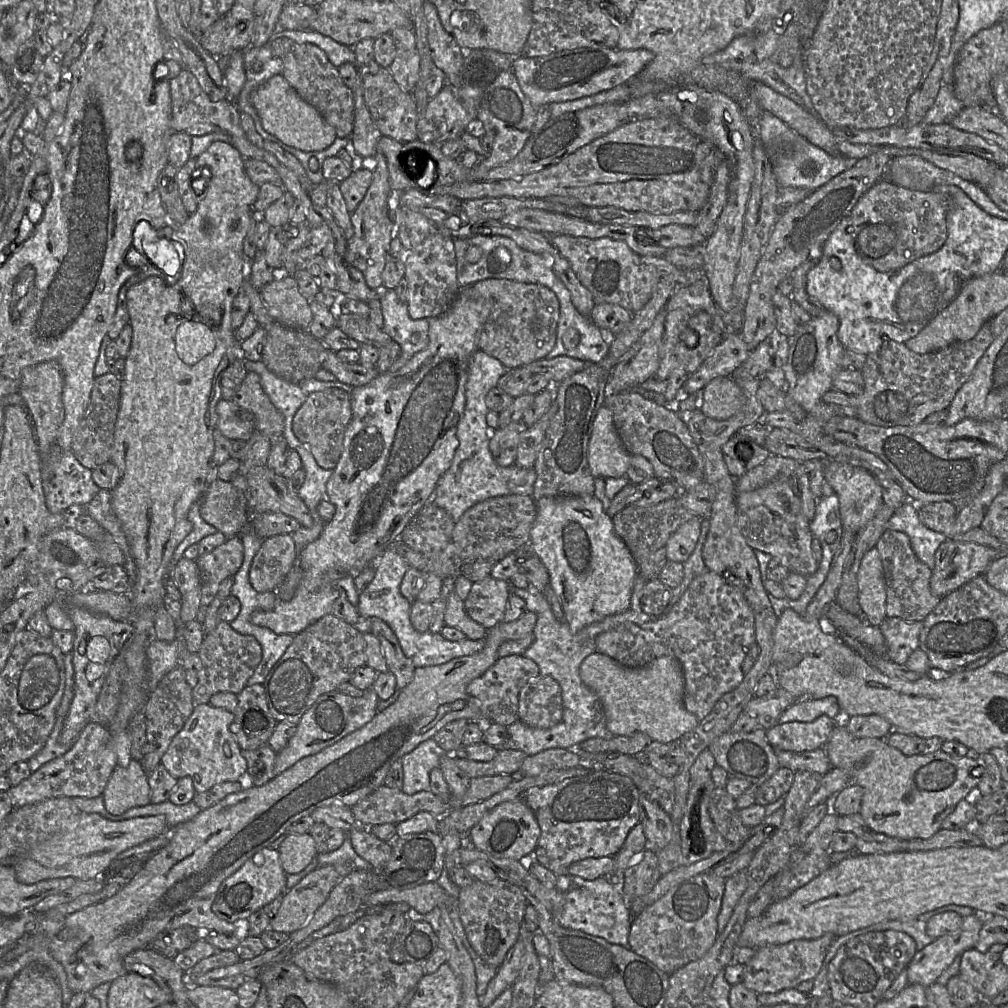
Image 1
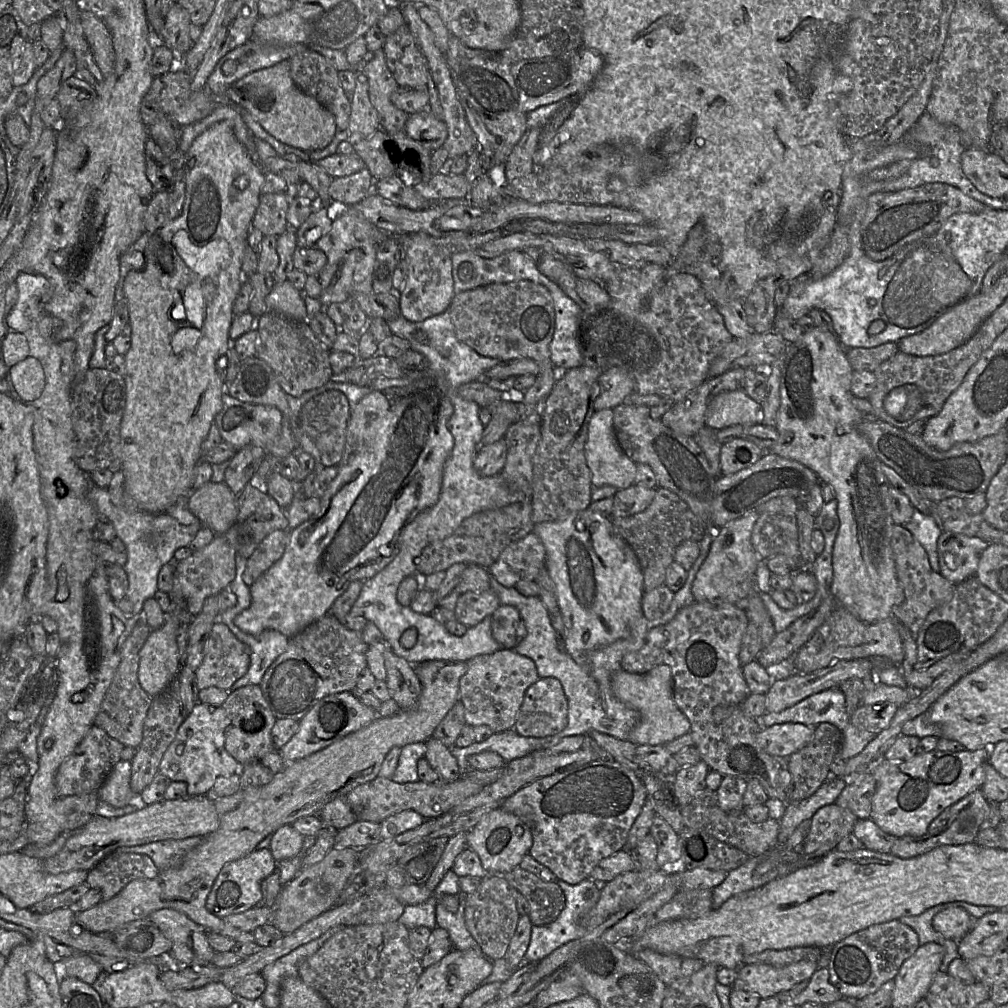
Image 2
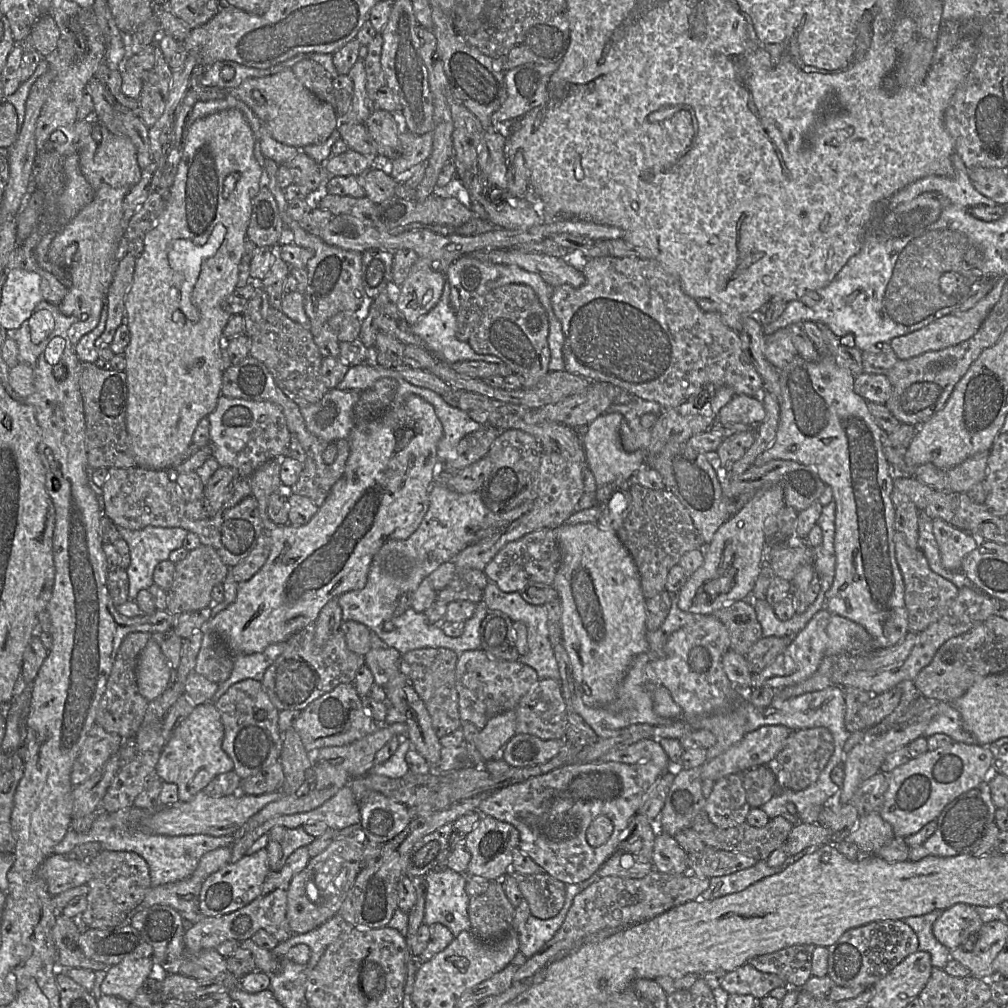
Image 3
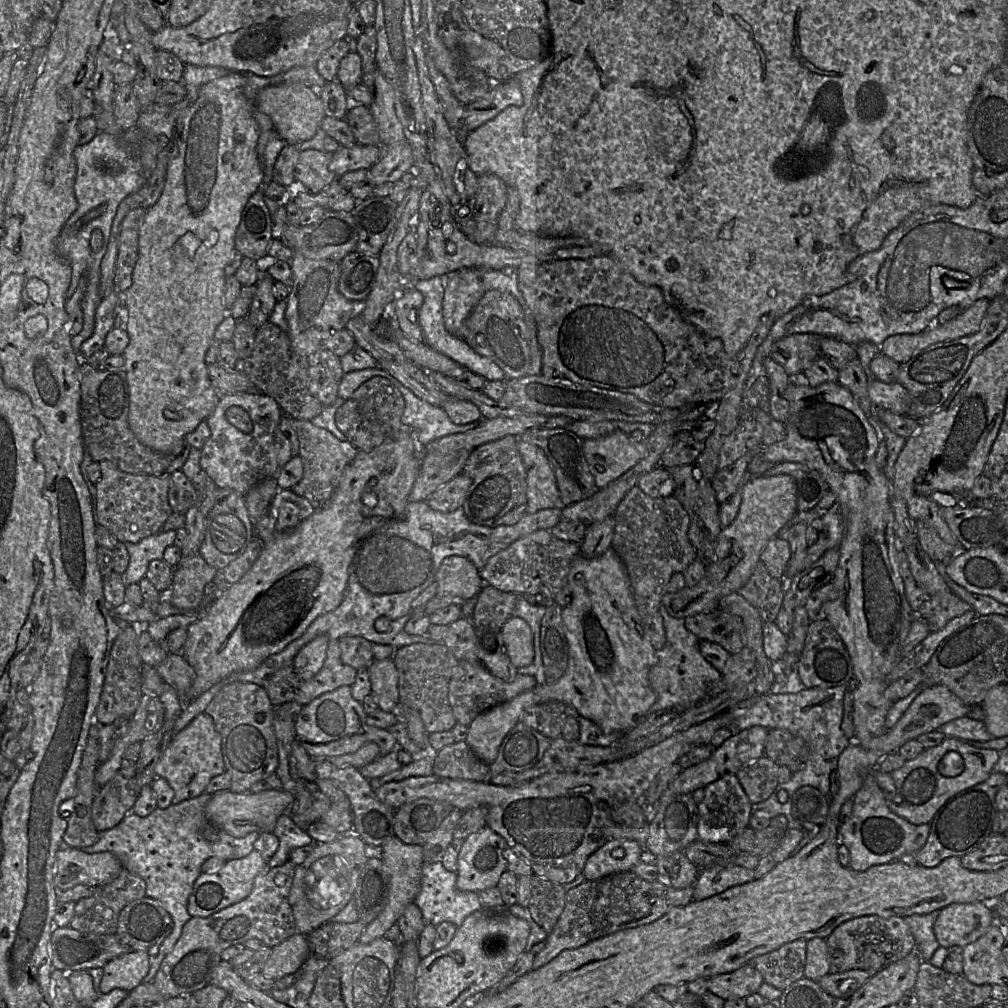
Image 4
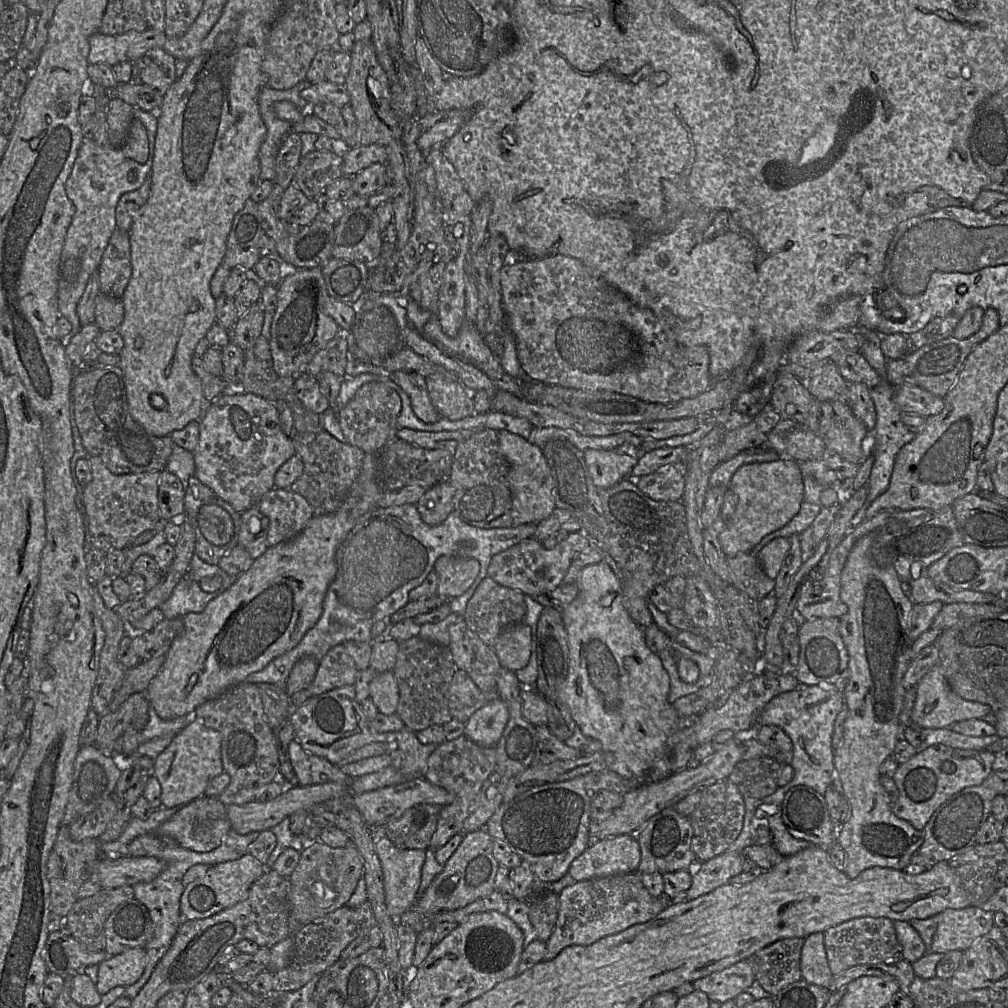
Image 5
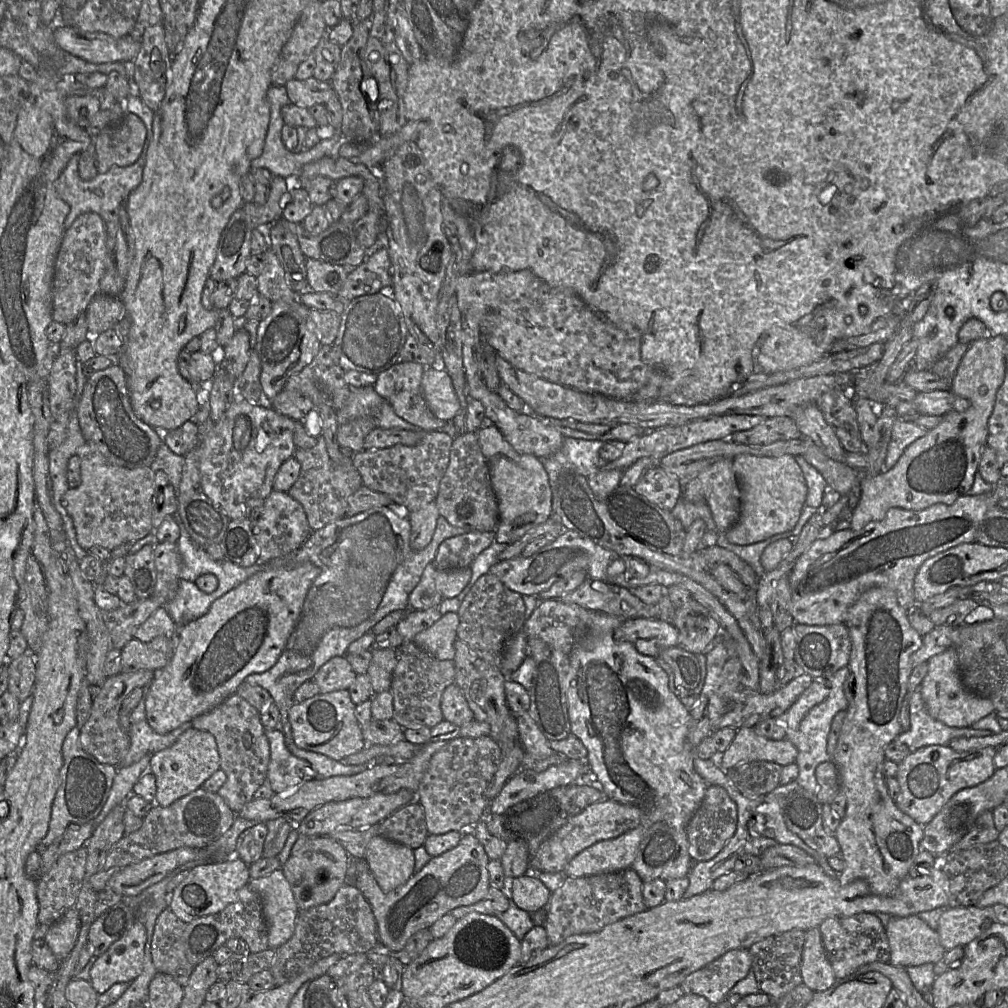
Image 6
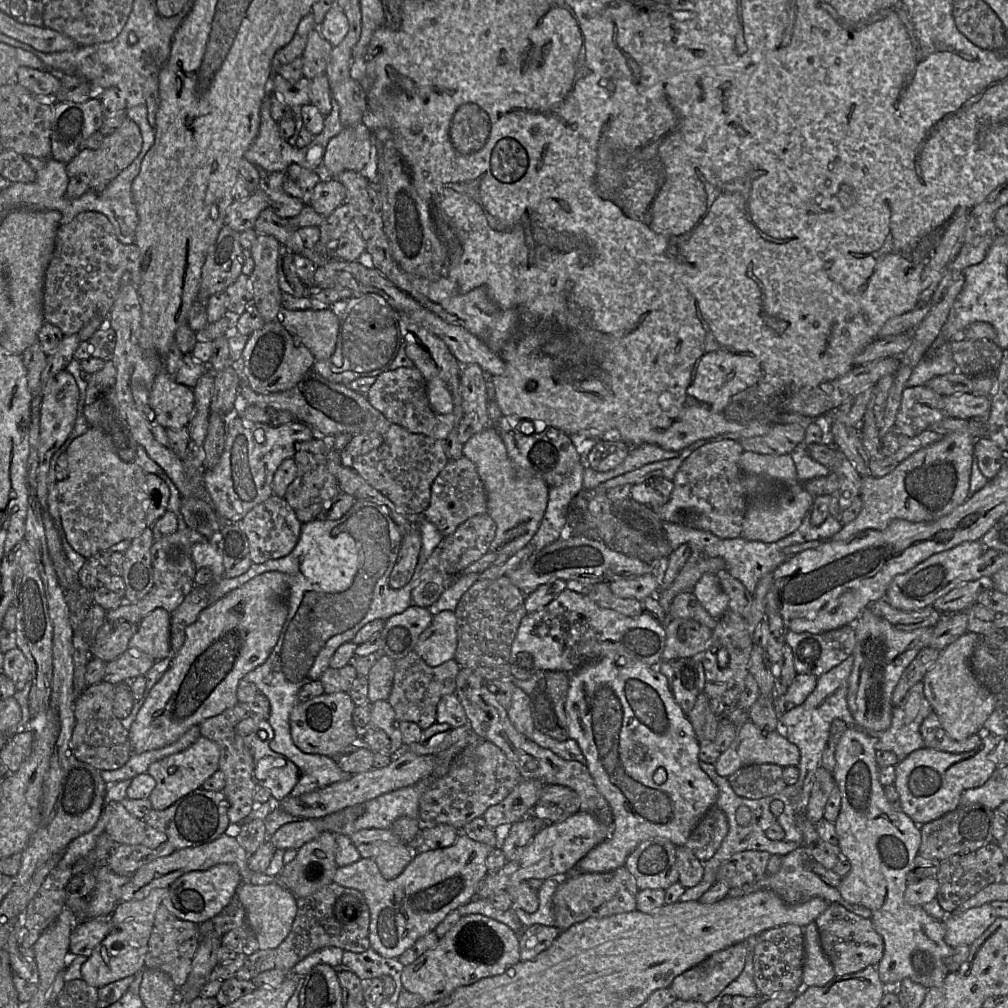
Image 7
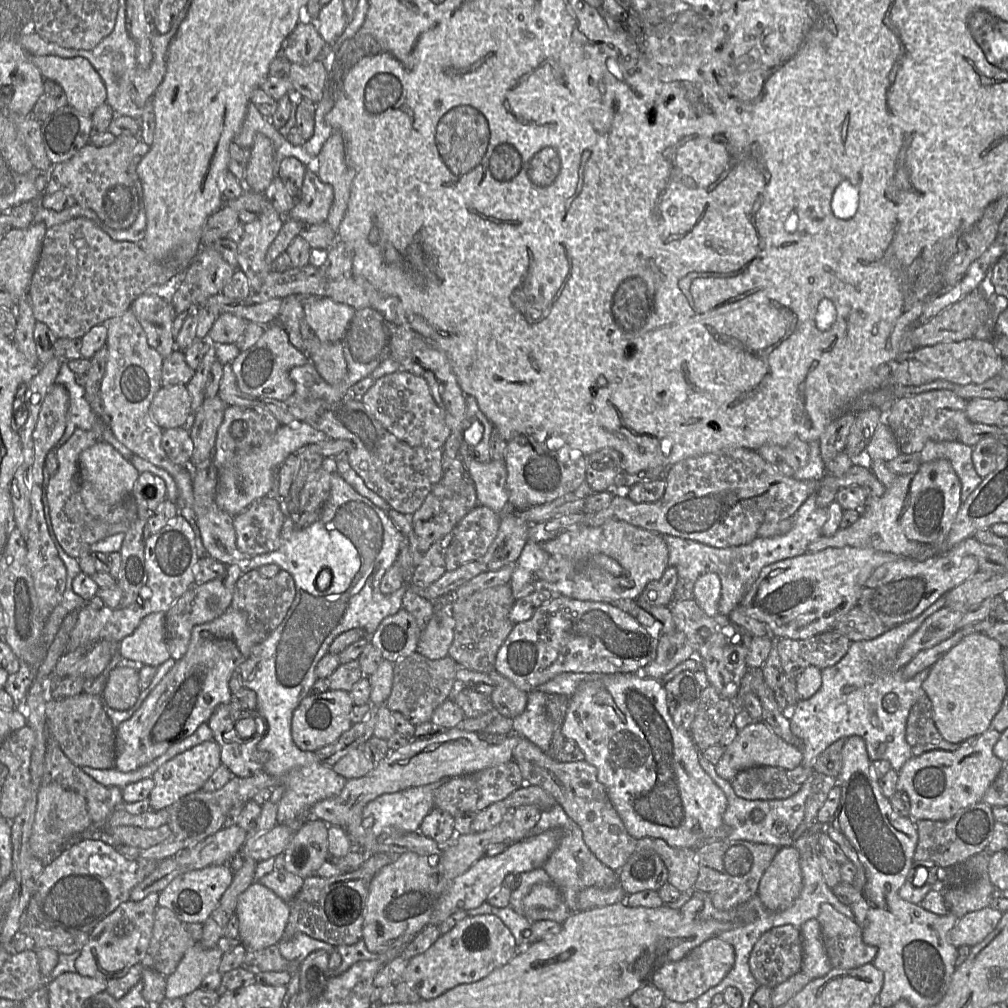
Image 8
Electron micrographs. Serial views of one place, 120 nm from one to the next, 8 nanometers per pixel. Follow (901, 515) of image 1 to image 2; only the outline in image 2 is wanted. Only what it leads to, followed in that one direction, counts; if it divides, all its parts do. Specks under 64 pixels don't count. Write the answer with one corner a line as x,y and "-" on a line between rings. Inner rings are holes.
915,509
912,519
904,527
911,531
911,534
927,552
931,568
935,572
940,572
937,541
943,530
934,518

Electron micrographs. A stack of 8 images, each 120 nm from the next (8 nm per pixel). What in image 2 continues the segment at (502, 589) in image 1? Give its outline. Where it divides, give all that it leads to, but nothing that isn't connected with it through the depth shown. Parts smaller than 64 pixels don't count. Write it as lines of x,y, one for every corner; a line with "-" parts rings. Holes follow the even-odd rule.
491,589
480,593
466,592
459,596
454,614
458,622
472,627
491,616
499,606
499,598

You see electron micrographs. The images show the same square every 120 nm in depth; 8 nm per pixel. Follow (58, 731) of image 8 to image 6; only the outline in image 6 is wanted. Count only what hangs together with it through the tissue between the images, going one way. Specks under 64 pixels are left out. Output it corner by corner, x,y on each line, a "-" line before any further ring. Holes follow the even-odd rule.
138,670
107,677
98,695
92,699
92,708
88,720
80,728
79,742
85,752
95,757
102,764
120,766
130,747
129,732
123,730
119,724
122,702
135,688
148,687
156,672

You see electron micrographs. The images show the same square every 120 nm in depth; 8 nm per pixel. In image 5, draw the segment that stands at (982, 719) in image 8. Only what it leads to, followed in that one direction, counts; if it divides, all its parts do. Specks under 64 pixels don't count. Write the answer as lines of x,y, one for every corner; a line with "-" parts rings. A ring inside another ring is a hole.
937,664
916,685
916,699
912,709
910,723
920,729
946,728
964,720
982,719
982,717
991,711
991,707
987,704
965,700
956,694
951,689
940,665

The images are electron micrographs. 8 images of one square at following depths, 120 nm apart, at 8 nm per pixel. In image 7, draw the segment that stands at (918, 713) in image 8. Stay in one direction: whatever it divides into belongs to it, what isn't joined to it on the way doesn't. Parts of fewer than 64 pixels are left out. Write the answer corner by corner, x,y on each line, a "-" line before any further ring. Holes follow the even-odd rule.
934,710
922,722
920,732
924,741
924,747
949,753
972,751
981,742
981,734
973,734
963,741
952,739
945,732

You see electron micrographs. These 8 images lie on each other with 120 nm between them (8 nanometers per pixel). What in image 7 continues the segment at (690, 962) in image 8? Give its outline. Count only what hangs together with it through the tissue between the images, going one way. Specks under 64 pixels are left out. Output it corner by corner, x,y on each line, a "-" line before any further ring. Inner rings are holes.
743,942
714,952
675,977
669,988
678,999
707,1004
740,975
746,957

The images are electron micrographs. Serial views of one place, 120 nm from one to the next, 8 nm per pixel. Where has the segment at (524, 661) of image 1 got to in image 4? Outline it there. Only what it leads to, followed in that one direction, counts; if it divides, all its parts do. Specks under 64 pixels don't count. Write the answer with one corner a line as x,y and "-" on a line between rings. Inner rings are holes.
462,660
458,662
449,683
449,703
457,722
468,727
479,714
513,699
536,685
534,676
518,673
512,682
506,682
492,675
481,662
471,663

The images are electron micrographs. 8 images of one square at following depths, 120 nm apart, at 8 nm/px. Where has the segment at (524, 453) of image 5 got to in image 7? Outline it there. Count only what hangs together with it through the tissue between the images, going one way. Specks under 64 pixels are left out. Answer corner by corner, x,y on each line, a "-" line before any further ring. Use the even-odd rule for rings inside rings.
489,426
475,433
463,445
463,456
475,464
483,483
487,514
496,524
496,535
488,552
512,557
536,534
548,505
549,486
541,478
517,468
511,462
504,442
494,427

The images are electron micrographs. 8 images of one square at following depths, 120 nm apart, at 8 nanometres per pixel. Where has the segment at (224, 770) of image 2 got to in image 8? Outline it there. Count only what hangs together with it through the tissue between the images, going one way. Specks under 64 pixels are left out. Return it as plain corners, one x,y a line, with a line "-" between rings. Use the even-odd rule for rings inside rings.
215,740
205,741
175,756
152,775
155,786
148,799
150,810
159,811
170,807
183,796
201,790
206,781
221,765
221,747

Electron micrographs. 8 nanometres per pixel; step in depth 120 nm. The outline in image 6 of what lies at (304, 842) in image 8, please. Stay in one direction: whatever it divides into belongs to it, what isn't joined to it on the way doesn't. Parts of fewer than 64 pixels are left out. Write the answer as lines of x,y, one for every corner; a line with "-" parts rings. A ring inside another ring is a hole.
319,836
311,837
296,855
291,855
288,858
286,863
282,865
282,871
290,884
299,910
326,904
333,899
340,887
346,883
349,857
350,855
337,841
329,836

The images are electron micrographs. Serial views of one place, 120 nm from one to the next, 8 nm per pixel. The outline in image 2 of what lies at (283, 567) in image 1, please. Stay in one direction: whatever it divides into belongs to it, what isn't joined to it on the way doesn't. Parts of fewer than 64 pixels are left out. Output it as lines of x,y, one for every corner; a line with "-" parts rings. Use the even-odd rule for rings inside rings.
275,530
268,534
247,558
243,581
251,586
283,555
289,541
289,530

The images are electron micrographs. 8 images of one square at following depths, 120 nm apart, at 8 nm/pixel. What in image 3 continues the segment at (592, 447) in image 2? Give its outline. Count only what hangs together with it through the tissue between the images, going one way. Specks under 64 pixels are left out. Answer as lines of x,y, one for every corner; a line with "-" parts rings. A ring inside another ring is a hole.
605,412
587,426
586,429
579,431
582,436
587,465
593,473
598,487
608,484
613,484
617,487
624,486
632,481
635,474
645,466
647,451
627,452
622,447
620,426
623,418
620,413

